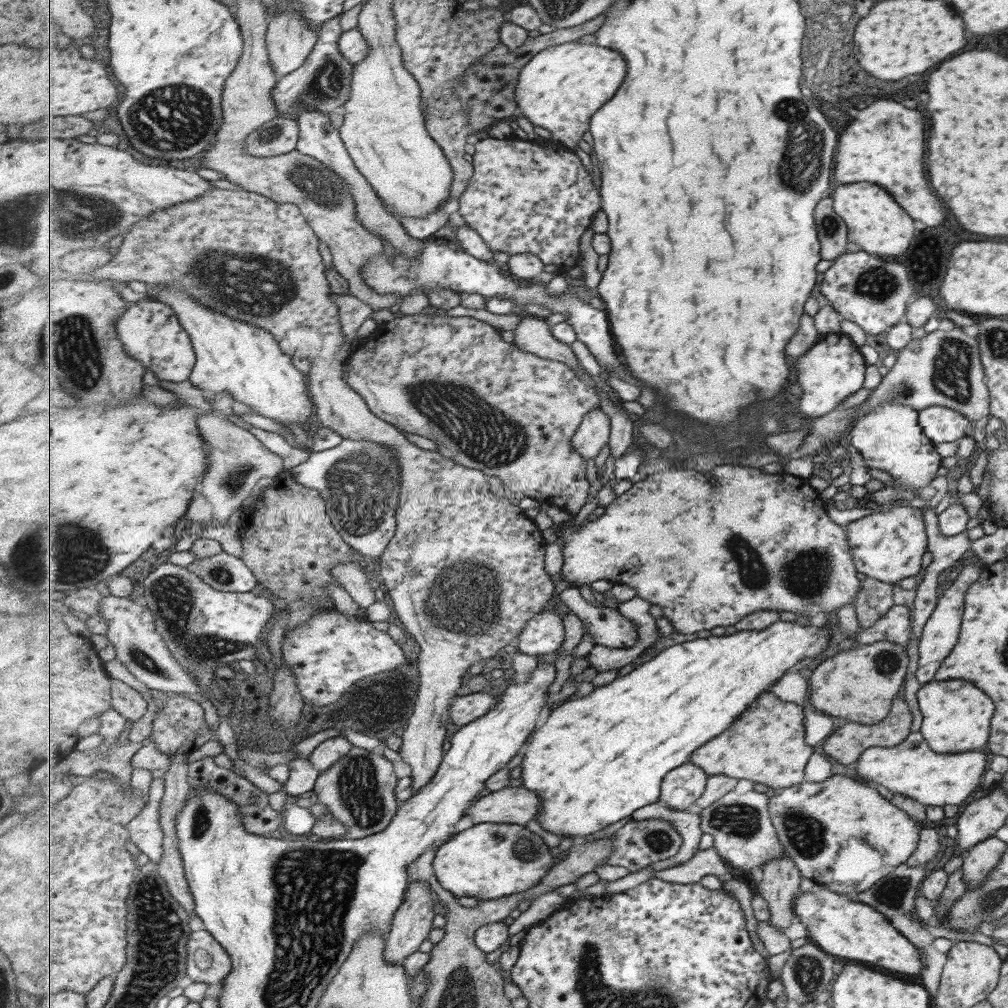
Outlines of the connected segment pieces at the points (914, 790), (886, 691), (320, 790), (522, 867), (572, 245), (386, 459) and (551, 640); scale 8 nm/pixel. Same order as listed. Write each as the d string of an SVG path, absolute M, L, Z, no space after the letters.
M911 732L899 746L871 748L858 760L857 776L887 786L891 792L912 798L923 806L938 807L965 802L981 786L987 764L987 756L976 750L961 754L937 754L927 748L919 732Z
M889 641L872 642L857 650L839 652L813 670L809 682L811 704L829 716L875 724L887 716L893 696L901 688L907 660L906 649Z
M353 747L349 754L346 754L333 768L321 772L316 782L313 792L317 793L320 802L328 807L335 818L338 818L348 831L345 836L347 839L365 838L379 832L383 832L397 814L399 802L397 802L397 776L395 776L395 768L393 762L385 757L378 756L371 750L365 748Z
M481 823L455 834L449 841L436 849L433 869L441 886L457 897L471 896L479 902L489 901L535 888L543 878L550 874L558 860L549 851L549 846L524 825Z
M487 137L481 139L475 144L475 153L472 156L475 167L474 178L470 181L470 186L460 199L460 214L465 223L475 230L483 240L490 246L494 252L506 252L513 256L515 254L523 254L532 252L542 258L545 264L554 264L558 269L562 266L577 266L577 262L581 260L581 236L587 232L587 228L593 224L595 214L602 210L602 191L595 188L591 174L587 172L587 168L583 166L581 158L577 156L572 150L560 147L559 149L547 149L531 143L531 141L509 138L499 139Z
M343 440L340 446L315 453L291 473L309 489L321 491L334 527L354 550L371 559L383 557L398 532L396 514L402 493L402 474L395 453L371 441Z
M543 611L526 626L520 634L517 644L519 653L542 655L555 652L565 640L565 626L557 611Z

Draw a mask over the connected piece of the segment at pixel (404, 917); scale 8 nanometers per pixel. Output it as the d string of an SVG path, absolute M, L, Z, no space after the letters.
M410 881L408 886L408 893L403 905L399 911L395 913L395 918L391 921L391 933L387 937L386 955L387 963L403 964L406 958L415 954L419 950L419 946L425 942L429 932L435 928L434 920L437 913L435 913L435 904L437 904L437 897L434 892L429 889L428 883L425 881Z

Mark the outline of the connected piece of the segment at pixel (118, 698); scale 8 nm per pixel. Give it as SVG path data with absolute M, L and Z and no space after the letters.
M111 679L111 707L126 717L127 720L137 722L147 714L147 702L143 696L121 680Z

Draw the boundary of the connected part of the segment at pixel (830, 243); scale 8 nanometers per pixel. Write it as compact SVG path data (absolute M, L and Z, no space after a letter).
M821 198L813 210L821 260L833 260L847 252L849 231L844 220L835 212L831 198Z

